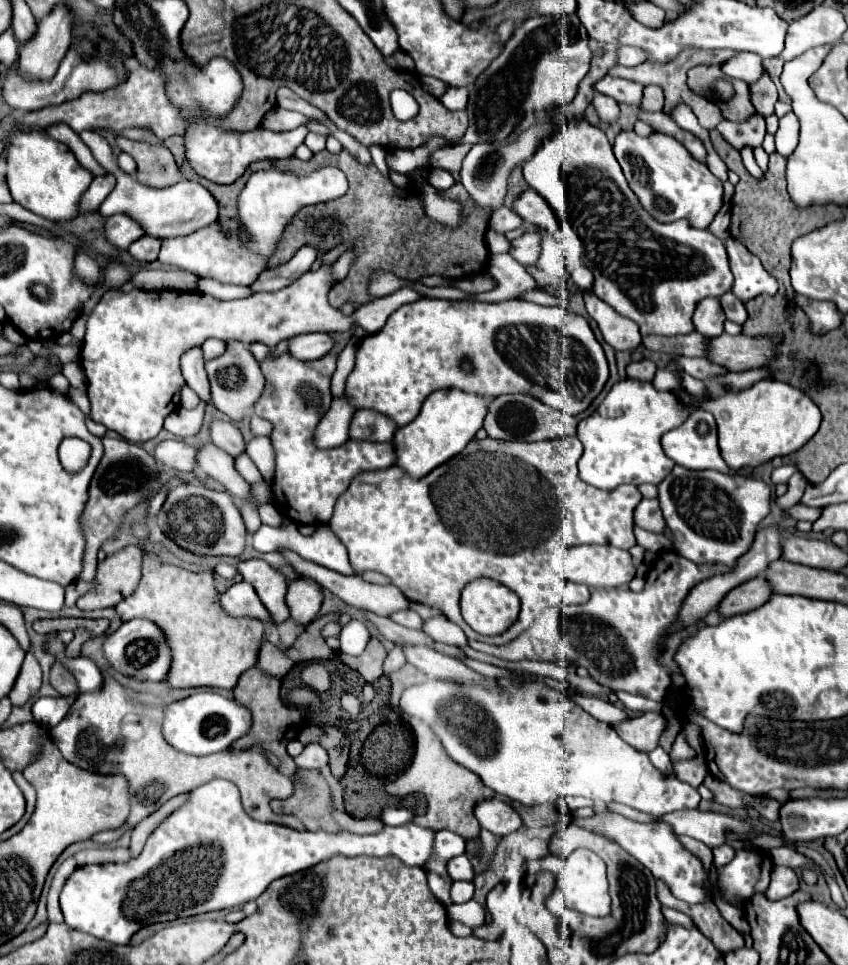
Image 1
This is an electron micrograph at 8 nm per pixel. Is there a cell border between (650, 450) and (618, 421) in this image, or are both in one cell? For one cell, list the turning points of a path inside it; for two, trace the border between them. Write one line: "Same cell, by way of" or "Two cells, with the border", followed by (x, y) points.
Same cell, by way of (648, 439)

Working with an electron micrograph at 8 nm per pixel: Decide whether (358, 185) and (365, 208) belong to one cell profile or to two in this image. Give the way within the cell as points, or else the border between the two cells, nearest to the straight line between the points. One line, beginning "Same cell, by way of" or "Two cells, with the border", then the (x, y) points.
Same cell, by way of (364, 197)

